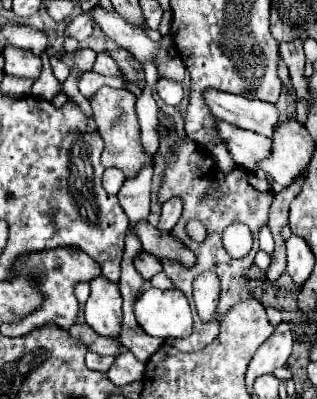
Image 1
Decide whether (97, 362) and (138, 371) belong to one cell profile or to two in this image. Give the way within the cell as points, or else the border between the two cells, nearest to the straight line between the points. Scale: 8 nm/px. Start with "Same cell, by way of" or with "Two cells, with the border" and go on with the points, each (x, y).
Two cells, with the border (107, 373), (108, 370), (110, 370), (110, 368), (114, 365), (115, 357)

